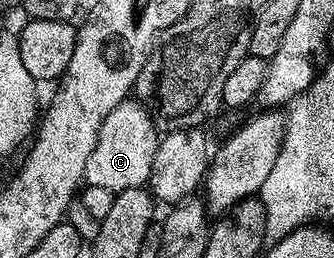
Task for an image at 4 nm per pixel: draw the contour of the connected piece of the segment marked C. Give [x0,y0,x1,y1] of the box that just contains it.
[84,100,158,196]

